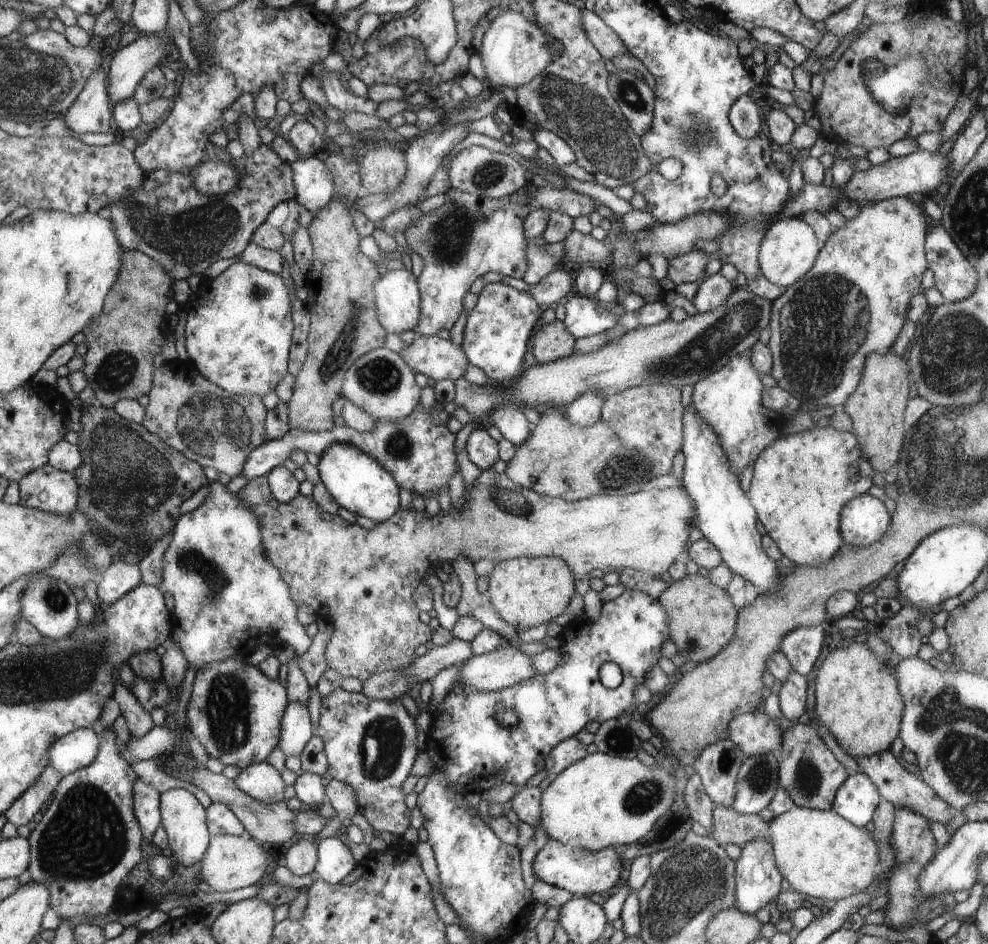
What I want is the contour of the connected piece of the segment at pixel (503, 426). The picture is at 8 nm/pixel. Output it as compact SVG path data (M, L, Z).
M514 404L500 405L489 416L488 424L494 424L504 439L520 446L530 436L532 424L526 419L522 408Z

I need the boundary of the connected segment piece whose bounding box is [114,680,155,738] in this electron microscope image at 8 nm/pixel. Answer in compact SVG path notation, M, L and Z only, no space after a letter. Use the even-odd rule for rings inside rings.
M121 680L115 681L114 698L121 708L121 715L127 724L129 734L132 737L143 737L153 730L155 724L149 710L142 706L134 693L128 690Z

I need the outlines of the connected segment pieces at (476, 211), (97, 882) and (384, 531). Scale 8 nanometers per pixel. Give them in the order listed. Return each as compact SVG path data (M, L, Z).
M528 183L514 194L501 199L450 189L444 205L420 217L404 231L408 246L424 260L424 269L418 277L422 302L421 319L414 330L417 335L450 331L462 314L468 315L462 298L470 290L474 278L486 272L523 278L529 270L529 241L525 236L524 220L532 210L530 196L533 196L534 189L537 187Z
M106 728L106 733L98 738L99 749L94 762L60 779L52 803L27 838L32 848L32 862L28 868L31 880L47 886L51 896L50 908L54 908L62 919L69 920L71 926L86 923L86 914L96 918L115 912L124 880L144 858L144 836L136 817L133 792L139 777L121 755L116 734Z
M494 469L482 471L480 476L474 480L472 488L470 488L470 490L465 489L463 494L465 501L461 510L452 507L447 514L446 512L440 511L436 516L430 516L426 511L417 510L415 507L400 508L392 518L384 520L384 522L376 523L372 529L366 529L357 523L349 523L340 517L338 513L328 513L316 503L312 495L302 495L302 493L298 493L294 495L292 500L285 503L276 500L273 497L272 489L269 487L267 475L248 480L247 484L237 492L237 495L241 497L245 501L246 506L260 518L262 532L261 544L264 546L265 556L282 572L284 580L288 582L290 594L294 602L297 602L298 606L308 604L308 606L314 610L316 616L326 618L333 626L331 639L328 641L327 647L325 648L325 657L329 668L334 669L340 676L340 679L353 676L362 682L382 671L405 671L405 668L409 667L410 664L419 657L418 648L422 648L422 644L430 644L430 640L433 639L434 628L431 628L429 623L426 624L426 620L422 620L422 610L416 606L414 591L420 584L424 583L423 580L430 573L435 573L438 568L442 569L441 565L443 564L451 565L457 558L460 558L460 556L467 558L473 565L484 559L490 559L495 563L499 563L508 559L522 557L560 557L564 559L566 565L574 572L575 590L583 596L591 589L591 578L588 575L593 568L596 568L596 570L600 568L604 573L608 570L620 572L621 569L638 569L653 575L662 575L664 572L667 572L669 568L673 566L673 563L676 562L676 558L678 558L684 550L687 550L688 544L690 543L688 535L691 527L696 527L697 518L696 502L694 502L692 496L690 496L690 492L686 492L683 486L652 489L649 491L636 491L635 493L628 493L621 497L596 495L574 502L565 501L558 497L549 497L535 490L524 488L516 484L513 480L510 480L510 477L505 472L498 473L498 471Z

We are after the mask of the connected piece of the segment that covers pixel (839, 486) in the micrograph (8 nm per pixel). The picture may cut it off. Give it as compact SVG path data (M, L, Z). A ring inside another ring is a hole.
M832 425L778 437L761 452L753 468L748 497L757 508L758 520L786 558L796 565L810 567L828 563L841 550L844 546L839 529L842 508L858 495L865 495L874 485L875 470L864 456L857 436L852 431L836 430Z

